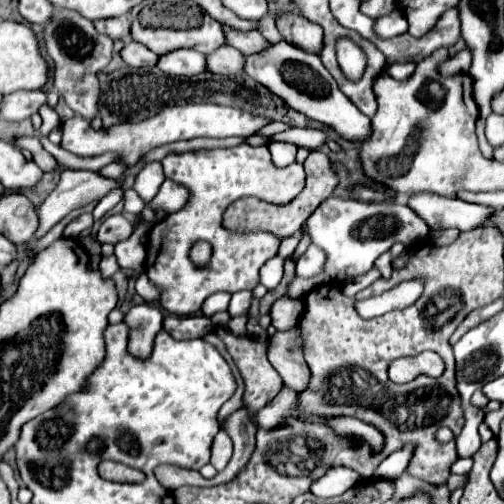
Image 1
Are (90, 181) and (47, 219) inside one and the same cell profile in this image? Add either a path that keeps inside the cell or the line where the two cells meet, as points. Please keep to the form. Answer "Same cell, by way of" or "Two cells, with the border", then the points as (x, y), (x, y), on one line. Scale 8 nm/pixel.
Same cell, by way of (67, 196)

